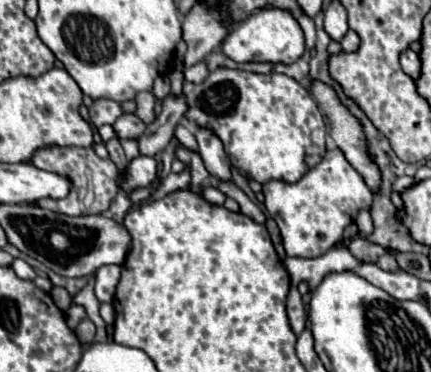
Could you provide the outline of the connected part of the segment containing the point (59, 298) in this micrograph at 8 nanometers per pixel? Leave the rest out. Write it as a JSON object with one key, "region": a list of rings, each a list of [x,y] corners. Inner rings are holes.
{"region":[[[54,287],[50,295],[52,295],[52,299],[54,299],[54,303],[58,305],[60,311],[68,311],[68,307],[72,303],[72,297],[70,297],[70,293],[64,287]]]}

